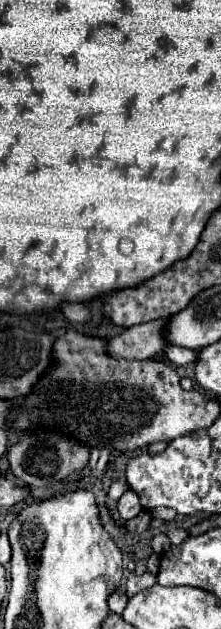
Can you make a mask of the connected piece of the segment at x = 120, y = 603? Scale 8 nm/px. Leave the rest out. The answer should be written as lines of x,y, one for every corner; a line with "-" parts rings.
116,591
116,593
110,595
110,611
112,611
112,613
122,613
124,607
126,607
126,603
128,603
126,593

